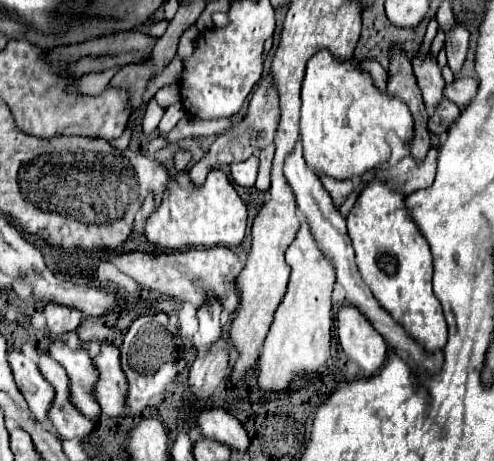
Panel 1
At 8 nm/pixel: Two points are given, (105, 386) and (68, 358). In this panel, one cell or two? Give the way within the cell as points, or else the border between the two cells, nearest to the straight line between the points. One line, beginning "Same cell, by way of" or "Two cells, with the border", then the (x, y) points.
Two cells, with the border (93, 362), (93, 366), (98, 370), (98, 380), (93, 386), (92, 393), (96, 398), (97, 404), (99, 404), (101, 415)

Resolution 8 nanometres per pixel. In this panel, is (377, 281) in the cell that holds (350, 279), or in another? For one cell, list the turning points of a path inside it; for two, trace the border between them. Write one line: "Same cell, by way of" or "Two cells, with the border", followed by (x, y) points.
Two cells, with the border (351, 240), (355, 260), (365, 284), (371, 289), (373, 296), (379, 301), (379, 304), (393, 318)

